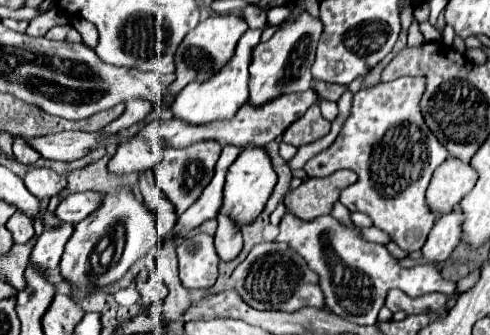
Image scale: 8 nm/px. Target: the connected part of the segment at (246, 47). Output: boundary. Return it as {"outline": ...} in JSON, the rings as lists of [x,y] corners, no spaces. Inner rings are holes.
{"outline":[[[248,29],[238,45],[230,61],[210,79],[206,81],[192,81],[188,87],[184,87],[178,95],[176,101],[172,103],[172,113],[176,119],[184,119],[188,123],[200,125],[200,123],[210,123],[210,121],[220,121],[220,119],[232,119],[236,111],[248,101],[248,65],[252,61],[252,51],[260,43],[262,29]]]}

